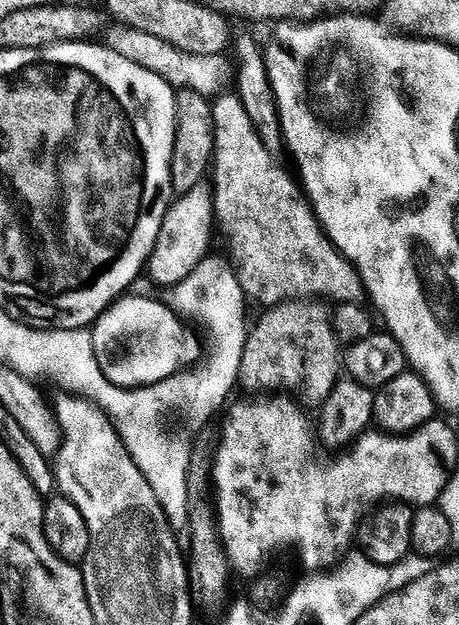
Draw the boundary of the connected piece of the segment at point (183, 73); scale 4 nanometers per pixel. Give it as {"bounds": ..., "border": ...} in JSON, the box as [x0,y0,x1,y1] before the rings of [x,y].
{"bounds":[106,24,236,98],"border":[[[114,24],[109,27],[106,34],[106,45],[109,50],[118,52],[128,60],[132,60],[140,67],[162,76],[173,89],[194,90],[207,98],[216,98],[223,95],[236,78],[236,70],[232,61],[224,54],[210,54],[208,56],[198,56],[197,54],[182,52],[173,45],[166,44],[165,41],[156,36],[150,36],[140,29],[132,29],[123,24]]]}

